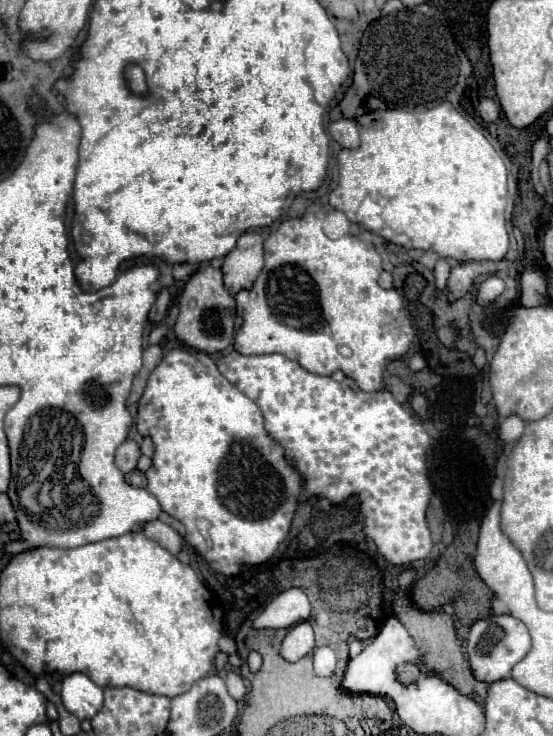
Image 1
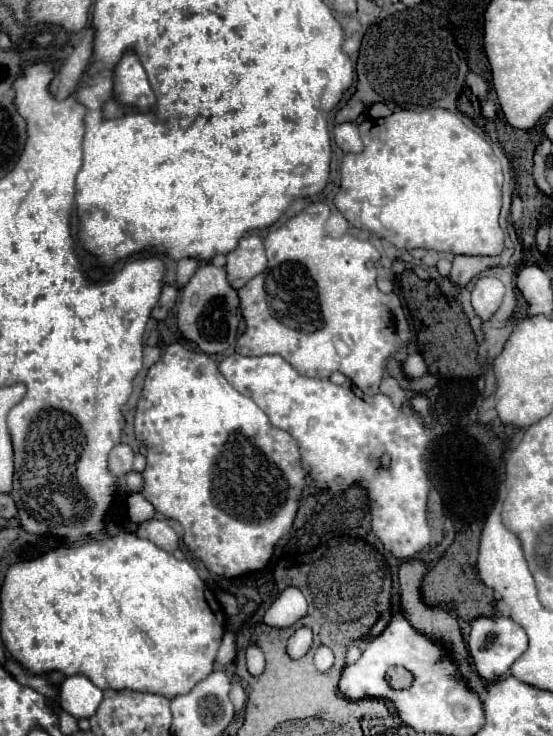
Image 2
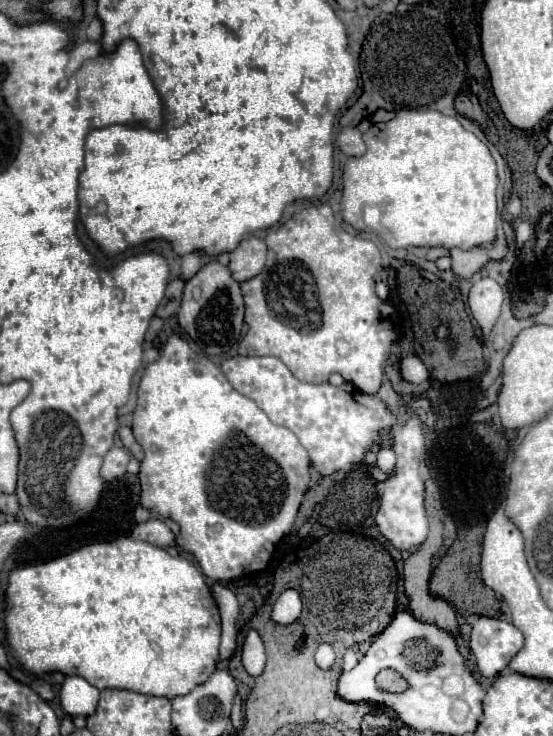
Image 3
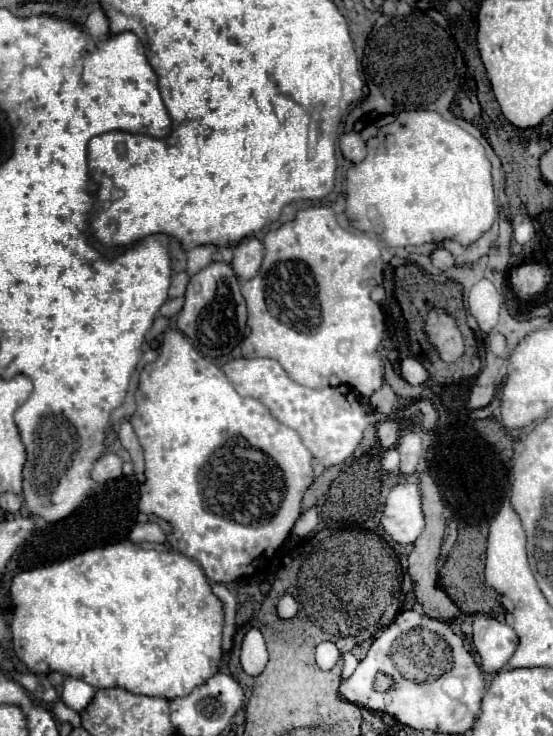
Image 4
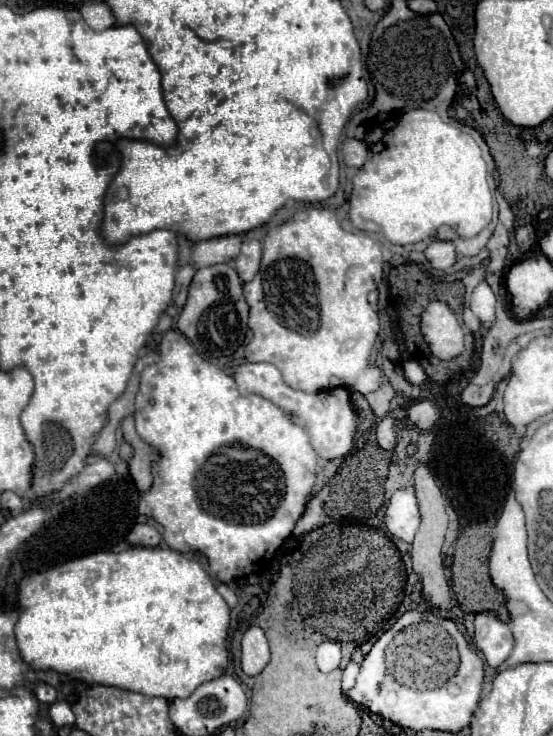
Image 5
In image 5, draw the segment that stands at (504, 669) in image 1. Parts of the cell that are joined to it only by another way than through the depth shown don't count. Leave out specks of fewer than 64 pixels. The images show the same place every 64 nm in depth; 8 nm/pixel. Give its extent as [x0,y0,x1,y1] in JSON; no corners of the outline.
[474,614,514,668]

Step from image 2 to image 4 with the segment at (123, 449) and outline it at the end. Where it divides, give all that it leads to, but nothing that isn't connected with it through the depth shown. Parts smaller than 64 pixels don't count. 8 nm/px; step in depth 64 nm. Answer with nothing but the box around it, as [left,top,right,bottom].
[92,452,124,484]

